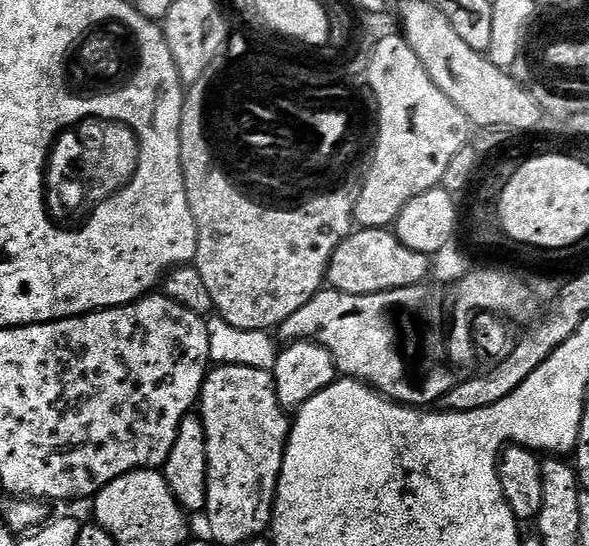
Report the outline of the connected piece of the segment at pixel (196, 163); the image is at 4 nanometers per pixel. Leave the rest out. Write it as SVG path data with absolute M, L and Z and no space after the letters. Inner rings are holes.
M194 83L187 86L184 94L184 106L182 107L182 119L180 120L180 162L182 163L182 175L186 183L186 199L190 203L190 211L194 215L194 223L198 231L198 247L196 248L194 264L196 269L202 274L202 280L210 291L210 299L220 319L238 328L272 331L286 319L290 319L290 315L294 315L294 311L298 311L298 307L310 303L310 299L315 293L325 288L330 259L334 255L336 248L354 232L354 217L288 217L288 215L272 215L272 211L266 211L264 205L260 205L253 198L247 197L243 191L237 188L233 178L229 177L223 168L213 167L208 161L208 149L204 149L204 133L200 129L200 100L203 97L204 85Z

